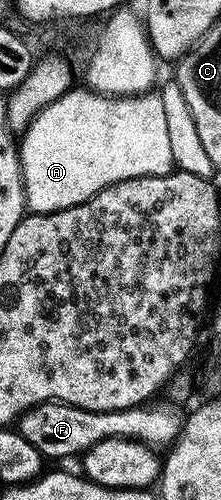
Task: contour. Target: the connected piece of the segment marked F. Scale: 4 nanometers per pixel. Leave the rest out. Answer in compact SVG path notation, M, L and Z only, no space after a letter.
M47 401L27 409L18 418L18 432L24 436L40 453L41 457L76 457L79 458L94 443L102 443L102 439L124 437L128 441L141 441L153 447L171 446L181 432L182 413L172 405L156 405L145 403L133 409L122 411L86 411L82 407L67 405L61 401Z

